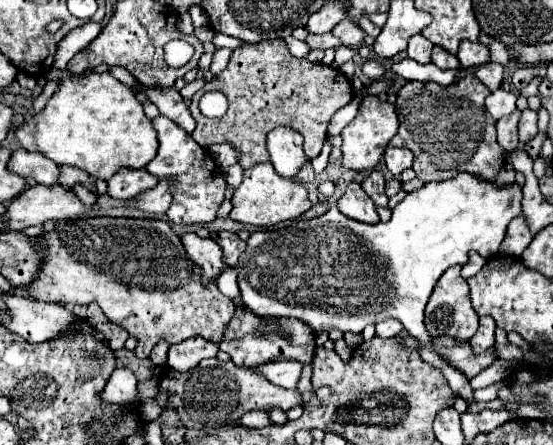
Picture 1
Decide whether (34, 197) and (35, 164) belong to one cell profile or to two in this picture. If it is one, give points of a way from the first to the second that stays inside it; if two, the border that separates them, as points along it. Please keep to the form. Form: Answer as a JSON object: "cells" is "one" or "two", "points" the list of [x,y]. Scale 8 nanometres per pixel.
{"cells":"two","points":[[38,184],[52,186],[59,182]]}

